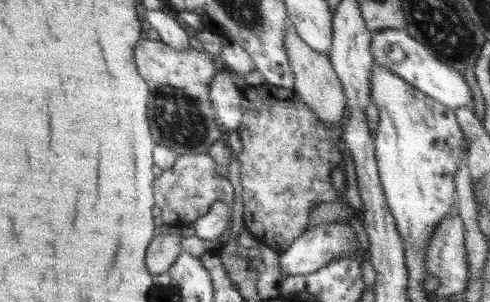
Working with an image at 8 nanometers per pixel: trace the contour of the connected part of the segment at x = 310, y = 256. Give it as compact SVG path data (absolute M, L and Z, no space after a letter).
M321 224L304 231L286 251L278 253L278 268L290 277L303 276L316 272L322 265L333 262L336 258L349 258L360 250L360 243L356 238L354 228L345 225Z

